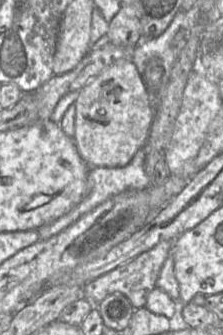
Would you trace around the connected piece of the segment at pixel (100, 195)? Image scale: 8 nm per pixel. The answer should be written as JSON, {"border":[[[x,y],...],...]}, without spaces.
{"border":[[[142,147],[136,152],[130,163],[124,167],[89,167],[90,170],[88,173],[87,195],[70,212],[49,224],[39,227],[37,229],[39,240],[47,240],[52,236],[60,233],[62,230],[78,220],[80,216],[93,210],[112,196],[120,194],[126,190],[143,190],[148,188],[149,186],[152,186],[150,182],[150,177],[146,175],[144,170],[145,157],[145,149],[144,147]]]}

